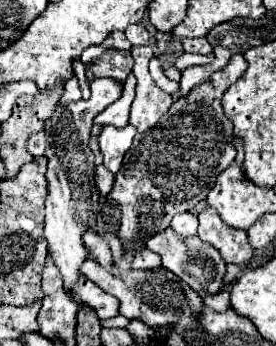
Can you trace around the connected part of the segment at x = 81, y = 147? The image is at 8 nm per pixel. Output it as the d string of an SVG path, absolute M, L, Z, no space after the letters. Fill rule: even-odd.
M96 79L90 85L91 96L88 101L80 99L74 103L56 105L50 119L44 123L46 131L46 181L48 181L48 197L44 209L44 237L48 241L48 249L52 253L54 263L58 265L66 291L80 277L80 265L84 263L86 251L82 243L82 233L96 225L98 211L98 189L94 185L94 153L88 147L92 121L98 113L102 113L110 103L114 103L122 95L122 87L114 79Z

